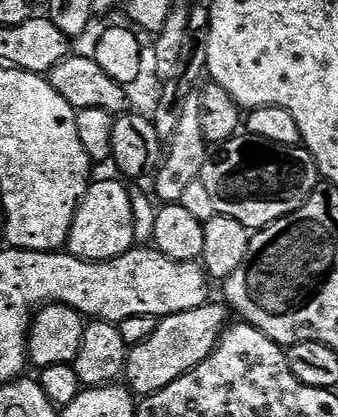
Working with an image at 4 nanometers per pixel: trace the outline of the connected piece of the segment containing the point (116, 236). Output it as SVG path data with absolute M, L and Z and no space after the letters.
M94 180L87 186L86 194L74 213L70 234L66 238L65 249L72 256L85 262L107 262L135 249L132 202L127 187L121 181L118 182Z

